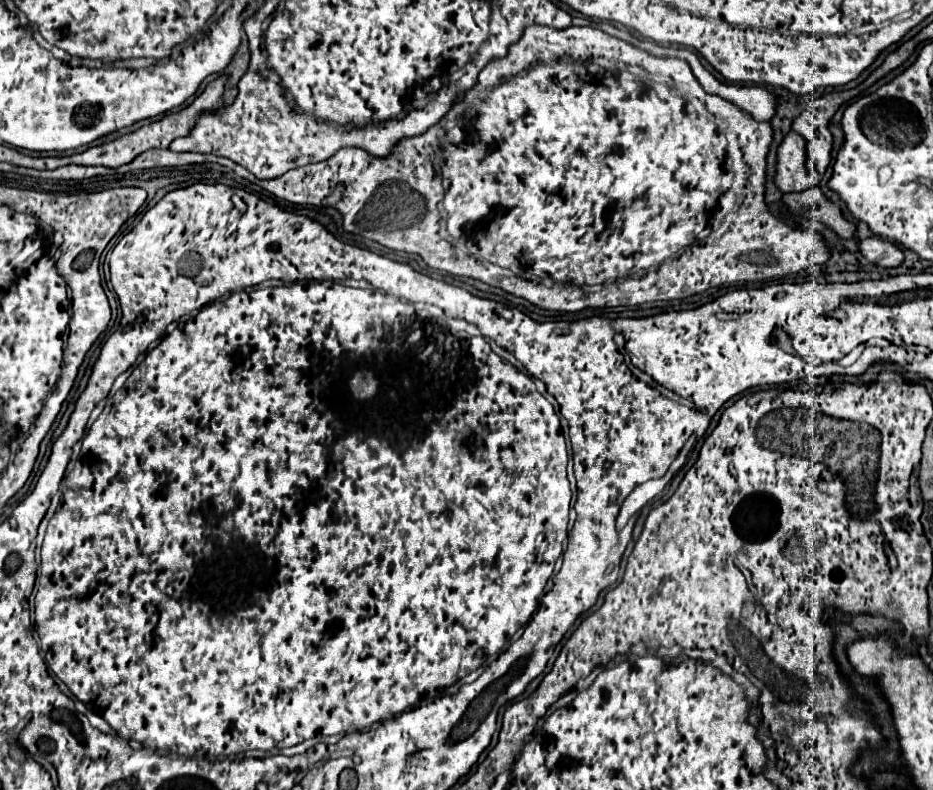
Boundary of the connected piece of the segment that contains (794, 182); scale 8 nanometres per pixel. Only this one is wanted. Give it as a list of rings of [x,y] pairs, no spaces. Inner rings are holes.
[[[789,132],[777,148],[775,186],[781,192],[801,192],[815,184],[815,174],[807,160],[807,142],[797,132]]]

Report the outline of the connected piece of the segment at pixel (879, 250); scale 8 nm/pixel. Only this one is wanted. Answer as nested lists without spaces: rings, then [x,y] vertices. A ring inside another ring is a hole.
[[[875,236],[865,238],[859,242],[859,252],[875,266],[883,266],[883,268],[891,268],[891,266],[899,266],[903,260],[903,252],[899,246],[879,240]]]

